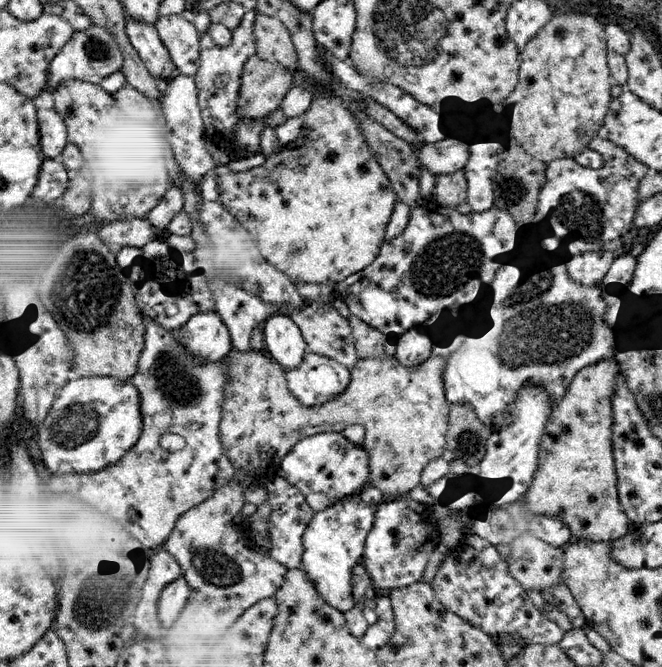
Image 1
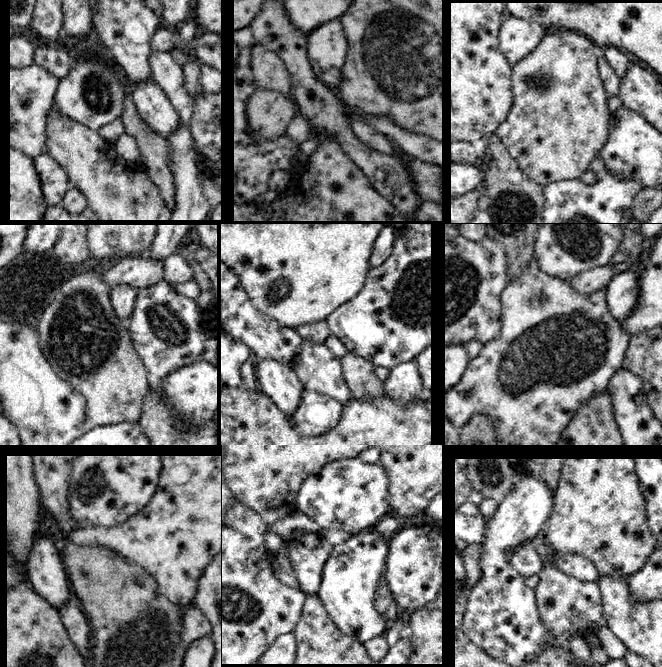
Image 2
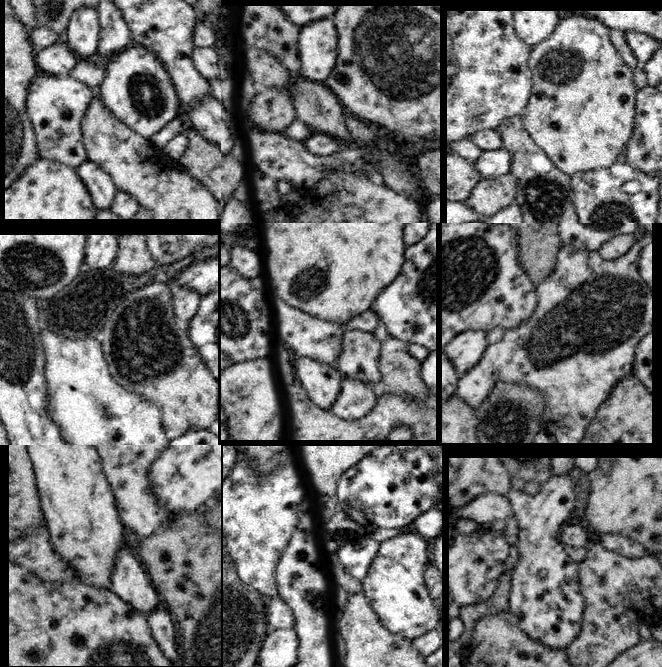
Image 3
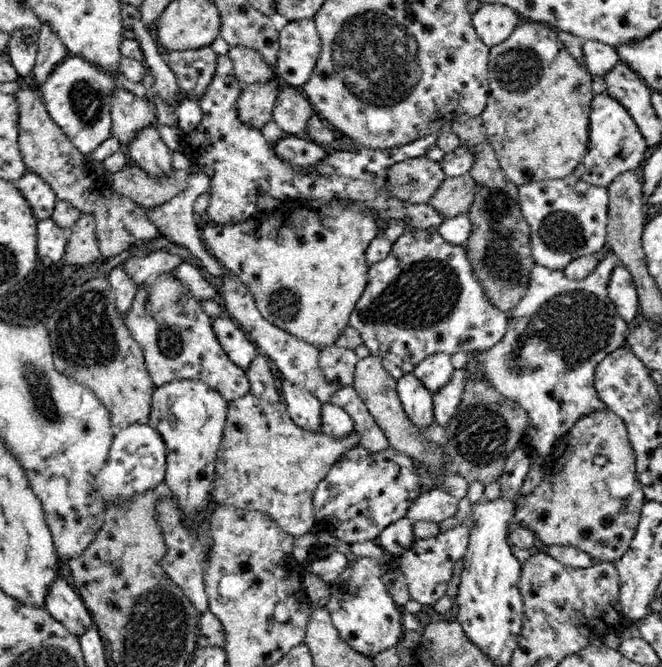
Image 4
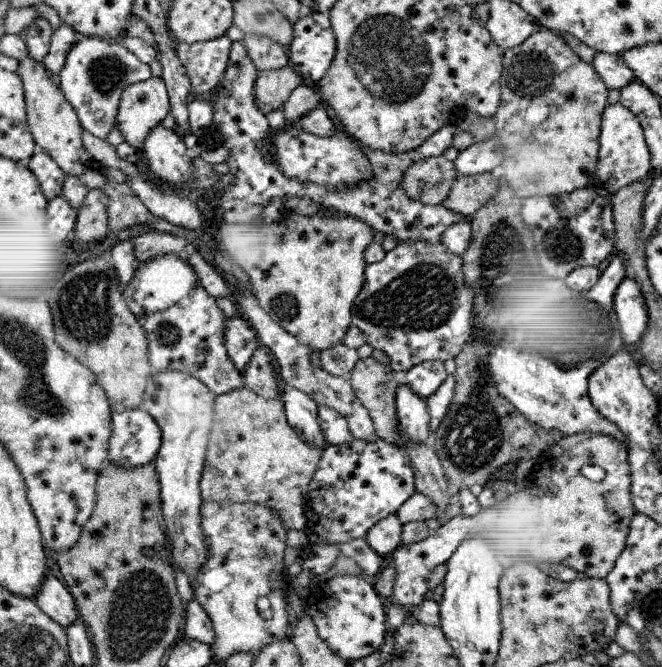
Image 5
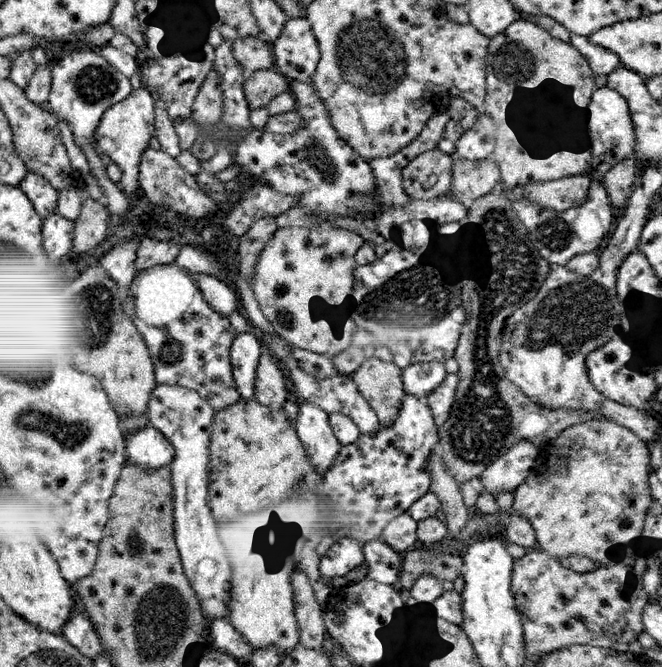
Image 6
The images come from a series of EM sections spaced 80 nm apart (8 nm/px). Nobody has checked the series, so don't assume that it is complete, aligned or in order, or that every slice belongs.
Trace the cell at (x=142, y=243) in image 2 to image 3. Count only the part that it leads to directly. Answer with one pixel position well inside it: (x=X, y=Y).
(x=186, y=212)

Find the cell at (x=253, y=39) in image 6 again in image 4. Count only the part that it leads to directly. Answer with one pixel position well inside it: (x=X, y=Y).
(x=250, y=67)

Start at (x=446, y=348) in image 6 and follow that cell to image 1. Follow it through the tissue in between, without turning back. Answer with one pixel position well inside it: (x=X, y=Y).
(x=446, y=259)

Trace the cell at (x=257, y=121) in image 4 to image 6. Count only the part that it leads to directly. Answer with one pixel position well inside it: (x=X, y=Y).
(x=262, y=87)

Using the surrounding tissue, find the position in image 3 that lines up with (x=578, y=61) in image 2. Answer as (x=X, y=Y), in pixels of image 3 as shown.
(x=597, y=42)

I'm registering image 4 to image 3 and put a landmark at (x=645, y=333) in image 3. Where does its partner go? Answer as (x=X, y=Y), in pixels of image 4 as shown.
(x=612, y=353)

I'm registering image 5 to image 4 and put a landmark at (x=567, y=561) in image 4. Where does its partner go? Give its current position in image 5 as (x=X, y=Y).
(x=554, y=570)

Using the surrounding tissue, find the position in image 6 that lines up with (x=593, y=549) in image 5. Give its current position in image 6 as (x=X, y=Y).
(x=609, y=533)

